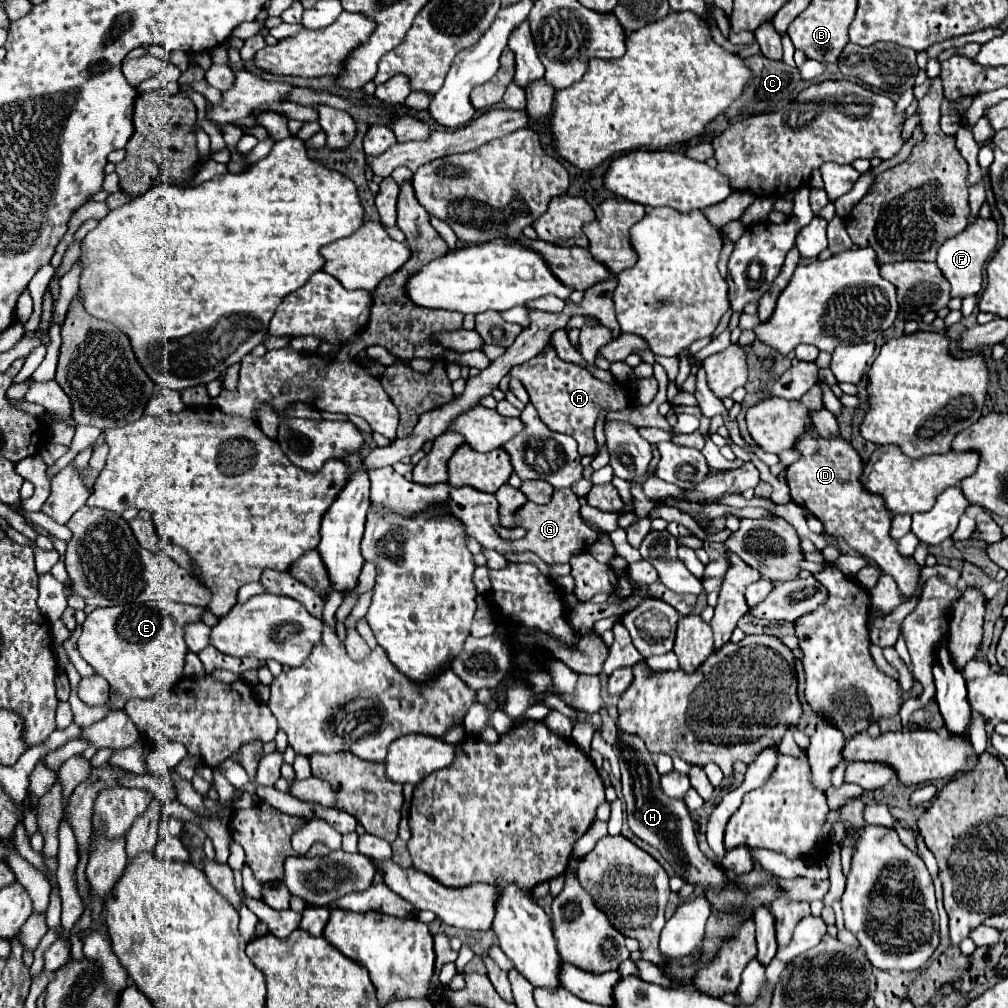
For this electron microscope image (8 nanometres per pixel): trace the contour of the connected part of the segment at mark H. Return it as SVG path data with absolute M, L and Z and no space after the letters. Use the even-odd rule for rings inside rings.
M620 734L618 742L612 746L622 770L622 794L628 812L628 824L636 836L644 842L656 846L660 854L674 866L678 876L684 876L688 882L696 884L696 892L710 892L712 888L720 888L724 884L724 874L700 852L694 824L684 800L668 798L660 788L660 774L652 760L652 754L646 750L644 742L636 734Z

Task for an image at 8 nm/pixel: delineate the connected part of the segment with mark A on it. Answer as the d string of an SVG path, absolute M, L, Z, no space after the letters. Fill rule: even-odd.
M546 344L544 350L536 354L530 362L514 366L510 370L510 376L518 378L524 384L530 396L530 402L536 406L540 420L554 432L570 434L578 442L578 452L582 456L586 454L592 456L596 452L594 426L596 426L598 414L626 410L632 404L628 386L620 384L618 380L614 380L612 384L594 380L594 376L586 368L560 360L552 344Z

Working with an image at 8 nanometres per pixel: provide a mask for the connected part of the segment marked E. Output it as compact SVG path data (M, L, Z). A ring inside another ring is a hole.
M160 600L96 608L86 616L78 650L82 658L94 666L94 670L104 676L114 690L118 690L120 698L112 702L114 710L124 708L124 702L130 698L152 698L162 688L168 688L180 680L184 656L188 652L184 642L186 626L202 622L204 612L206 608Z

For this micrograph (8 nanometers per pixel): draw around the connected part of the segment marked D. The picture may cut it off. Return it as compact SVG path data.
M804 434L796 448L802 450L802 458L788 466L792 502L808 508L824 524L824 530L830 536L844 538L852 550L874 560L884 574L890 574L896 580L902 602L910 602L920 586L920 566L912 556L902 556L898 552L898 540L890 536L892 514L882 506L882 498L862 490L860 476L864 462L858 452L842 436L828 440Z

